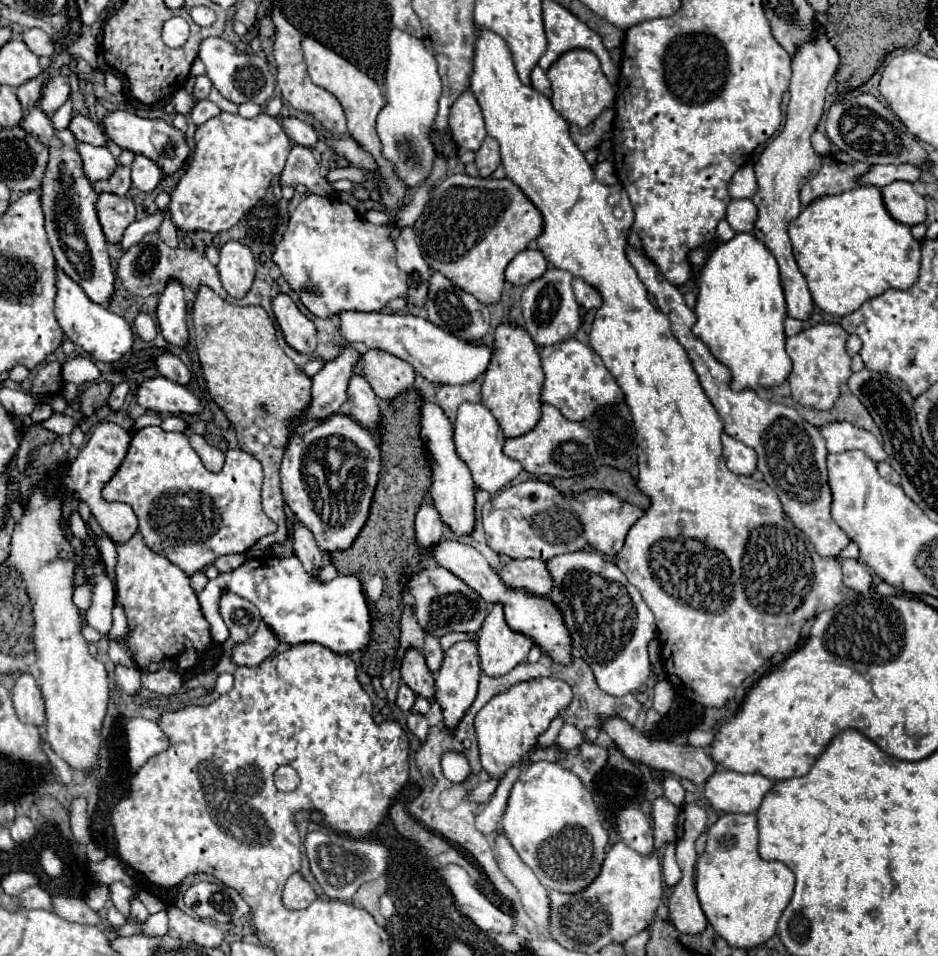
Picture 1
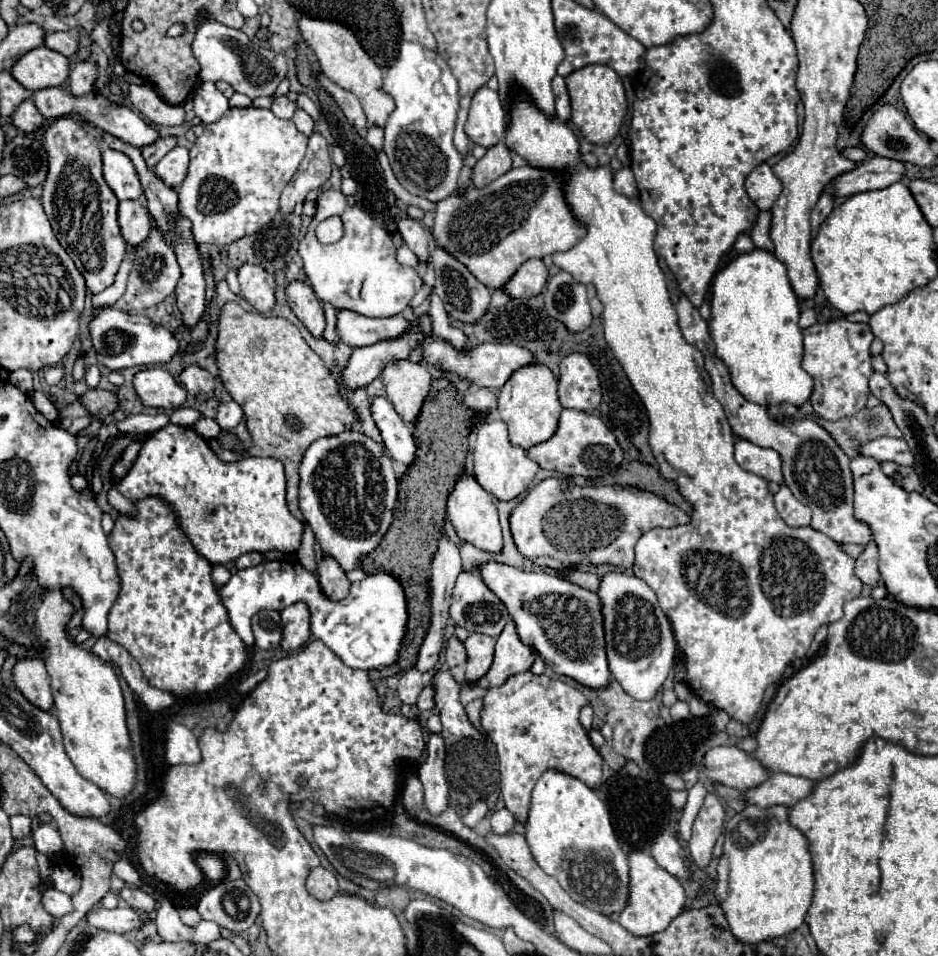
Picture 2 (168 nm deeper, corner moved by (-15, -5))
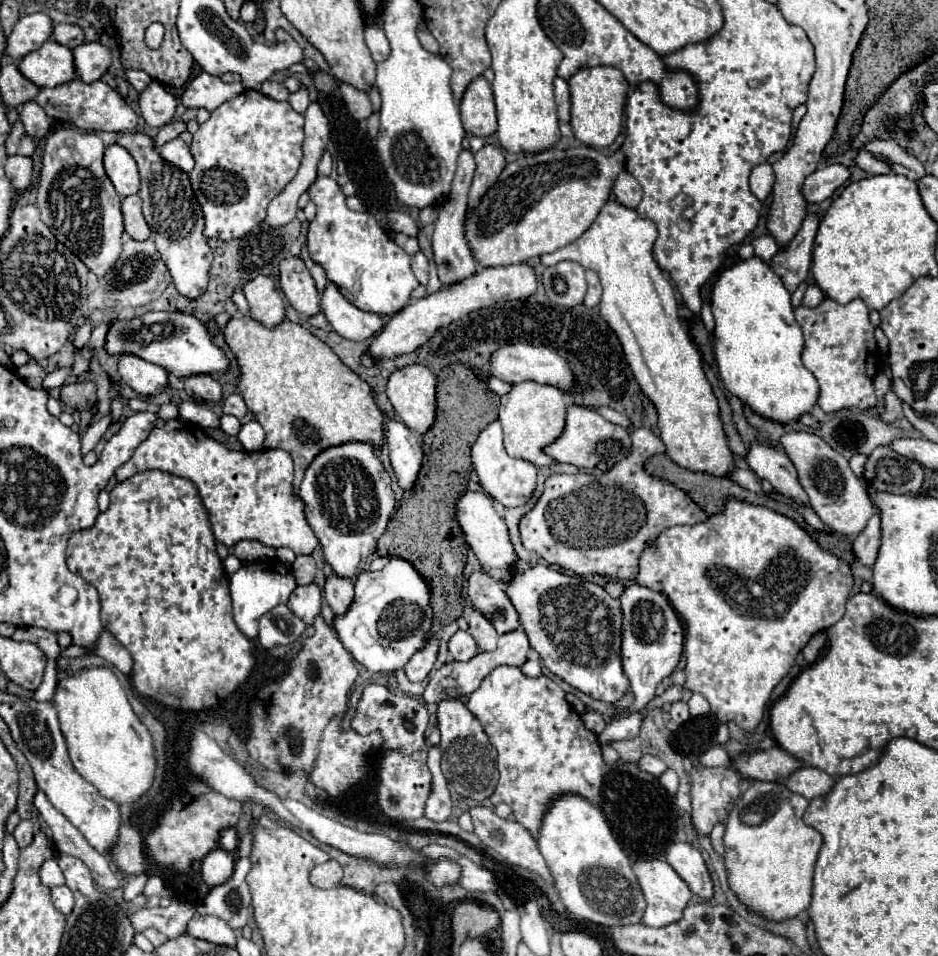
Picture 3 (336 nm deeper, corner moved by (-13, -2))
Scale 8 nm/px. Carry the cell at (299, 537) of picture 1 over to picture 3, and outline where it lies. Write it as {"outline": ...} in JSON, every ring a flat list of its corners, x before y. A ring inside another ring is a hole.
{"outline":[[337,574,327,576,325,586,323,586,323,596,337,616,345,614,351,600,353,600,353,580,341,578]]}

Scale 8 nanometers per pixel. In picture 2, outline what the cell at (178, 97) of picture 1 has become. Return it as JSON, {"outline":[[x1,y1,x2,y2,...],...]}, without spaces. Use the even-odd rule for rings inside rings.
{"outline":[[129,85,131,103,153,123,153,125,181,125,185,111,181,105,169,105,159,97,151,85]]}

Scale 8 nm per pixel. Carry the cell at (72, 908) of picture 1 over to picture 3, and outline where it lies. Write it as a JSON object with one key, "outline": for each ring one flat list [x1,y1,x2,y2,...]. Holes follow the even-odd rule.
{"outline":[[173,900,167,908,139,908,137,912,129,914,129,920,135,932,155,928,167,938,177,938,185,932,187,922,193,918,193,914,195,908,189,902]]}

